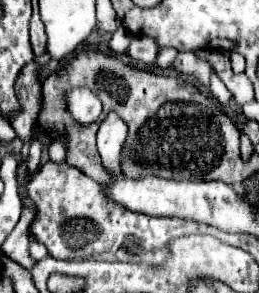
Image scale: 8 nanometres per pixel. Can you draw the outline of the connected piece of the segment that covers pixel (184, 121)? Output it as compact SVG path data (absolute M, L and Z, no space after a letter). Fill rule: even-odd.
M88 52L76 56L66 70L58 74L50 74L44 80L44 104L38 116L38 124L52 136L58 138L62 132L68 134L68 160L72 166L78 166L86 176L92 180L98 180L100 184L110 184L114 178L112 174L102 166L100 154L96 150L96 132L102 120L106 118L108 112L116 112L126 124L128 124L128 138L122 148L122 158L120 158L120 168L122 176L128 176L132 180L144 178L144 176L158 176L164 180L192 180L192 182L208 182L208 180L222 180L230 186L242 182L242 158L240 158L240 132L234 126L234 122L222 112L220 106L214 106L214 102L200 92L188 88L184 82L180 82L174 76L158 76L150 74L146 70L136 70L130 66L124 66L120 60L116 60L110 54L100 54L100 52ZM76 86L86 86L90 88L102 102L104 110L100 118L92 124L80 124L72 118L68 112L66 92L76 88Z

